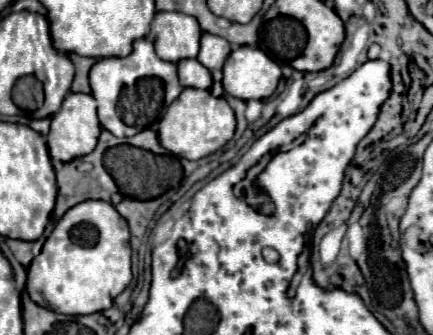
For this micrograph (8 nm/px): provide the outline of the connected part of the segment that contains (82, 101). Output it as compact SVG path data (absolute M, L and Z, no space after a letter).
M68 93L60 111L52 117L50 133L48 133L48 151L52 159L72 161L90 153L96 147L100 135L100 123L96 117L96 99L84 93Z

